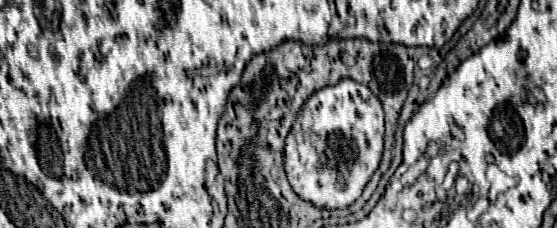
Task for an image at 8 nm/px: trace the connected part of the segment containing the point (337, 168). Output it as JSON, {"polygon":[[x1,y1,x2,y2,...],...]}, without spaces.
{"polygon":[[344,78,337,85,315,91,297,113,297,119,285,139,285,173,297,197,319,209,345,209,361,197,365,185,379,169,385,143,385,111,381,101,367,85]]}

